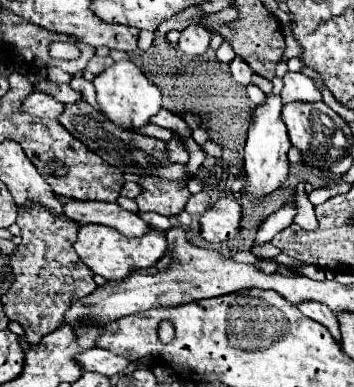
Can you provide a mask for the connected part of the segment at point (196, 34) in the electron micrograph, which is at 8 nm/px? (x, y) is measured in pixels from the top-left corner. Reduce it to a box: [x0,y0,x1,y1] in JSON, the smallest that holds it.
[178,27,210,55]

